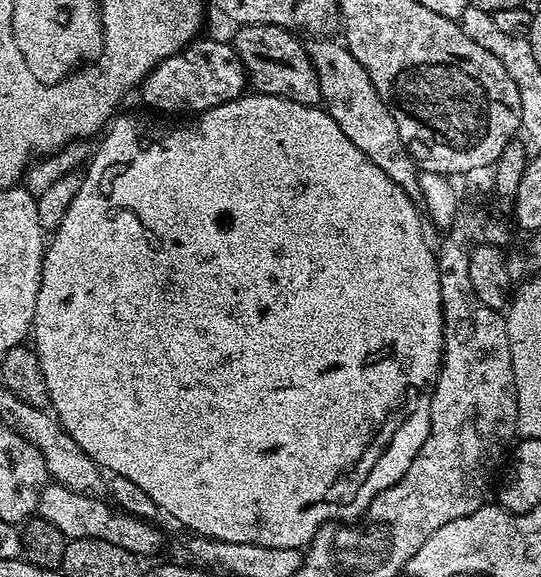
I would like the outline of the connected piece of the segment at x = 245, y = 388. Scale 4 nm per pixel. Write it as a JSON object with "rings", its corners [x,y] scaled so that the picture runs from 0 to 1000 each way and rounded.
{"rings":[[[468,158],[362,198],[344,224],[333,224],[327,217],[288,217],[275,203],[224,201],[211,201],[205,215],[192,225],[185,239],[187,253],[165,286],[165,302],[159,298],[152,305],[146,331],[139,345],[131,345],[131,359],[124,359],[124,373],[116,373],[109,393],[96,399],[83,426],[72,511],[65,518],[57,598],[79,636],[79,657],[87,657],[96,714],[105,731],[124,747],[124,754],[131,754],[131,761],[146,768],[152,782],[181,809],[211,827],[242,830],[242,837],[253,839],[264,851],[272,851],[272,858],[279,858],[279,865],[287,865],[299,891],[322,896],[338,915],[351,917],[351,925],[420,941],[479,941],[479,948],[562,953],[597,912],[651,905],[673,889],[693,858],[738,837],[752,809],[760,809],[767,789],[774,789],[774,775],[782,775],[793,752],[800,667],[815,641],[823,562],[811,511],[808,449],[802,433],[793,433],[793,418],[786,412],[784,393],[778,392],[780,364],[773,350],[762,348],[745,324],[738,324],[738,317],[723,317],[723,310],[715,310],[715,303],[708,303],[708,296],[701,296],[701,289],[693,289],[693,282],[686,282],[686,276],[678,276],[678,269],[664,262],[664,255],[656,255],[656,248],[649,248],[649,241],[634,234],[627,213],[619,213],[619,206],[612,206],[612,199],[586,182],[562,182],[538,172]]]}

